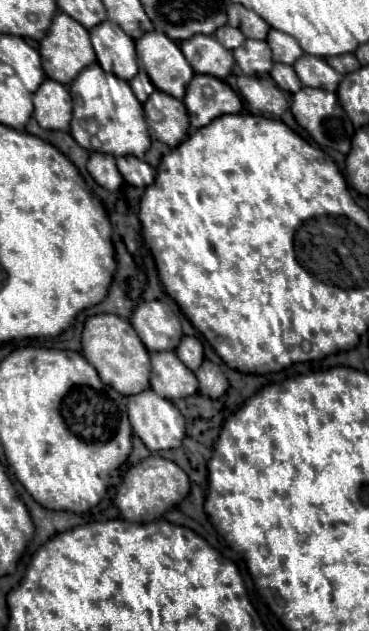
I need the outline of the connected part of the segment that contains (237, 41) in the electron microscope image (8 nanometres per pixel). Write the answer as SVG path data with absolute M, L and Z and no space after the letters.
M224 25L224 27L220 27L216 33L214 33L214 37L226 47L226 49L236 49L236 47L240 47L244 41L246 41L246 37L242 35L242 31L240 29L234 29L234 27L230 27L230 25Z

